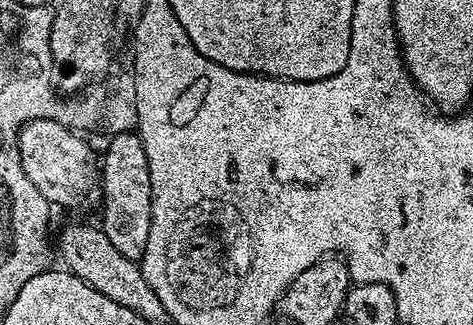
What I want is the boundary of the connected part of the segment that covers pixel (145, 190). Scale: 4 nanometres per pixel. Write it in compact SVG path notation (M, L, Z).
M136 131L114 132L105 149L105 162L99 165L99 202L101 221L99 228L106 233L112 246L127 259L140 262L147 247L147 235L151 235L151 171L147 163L147 151Z

